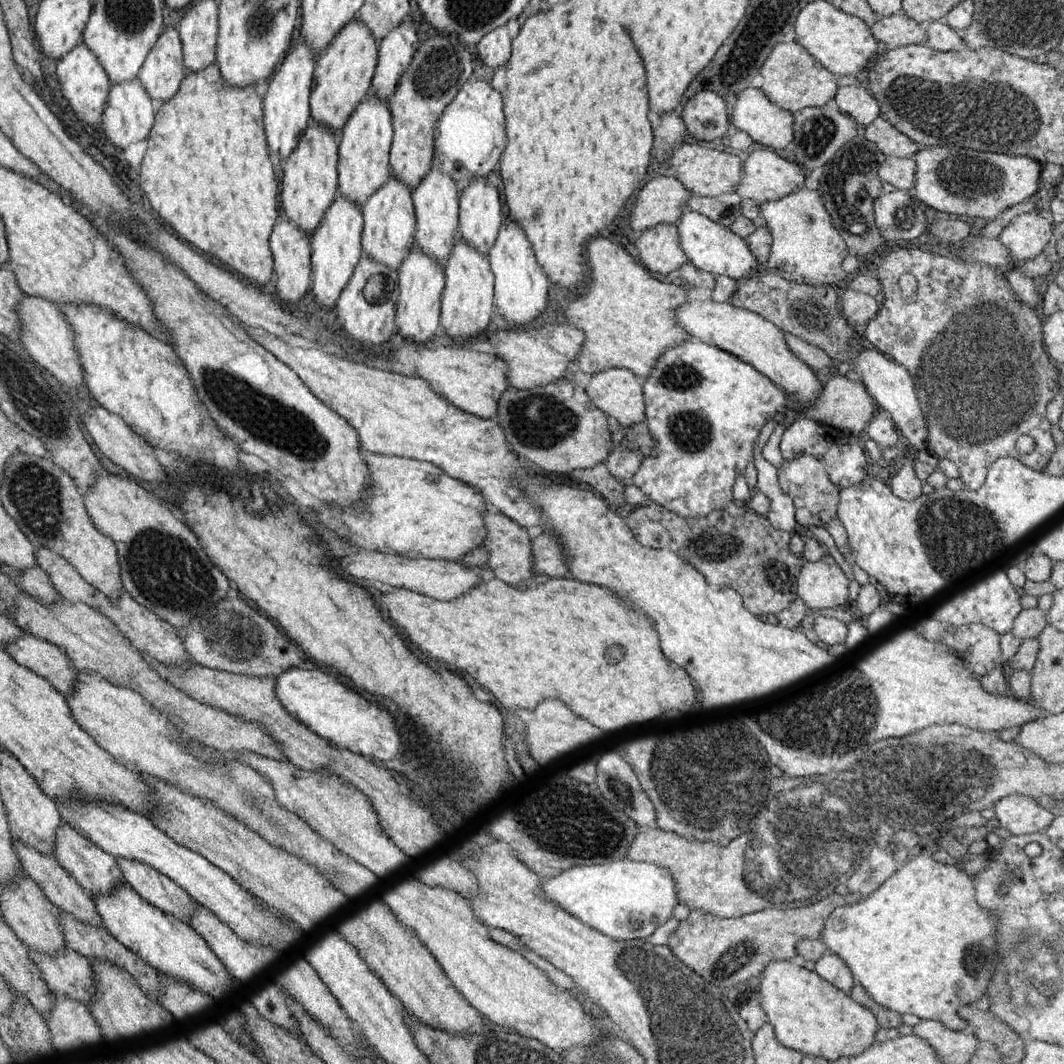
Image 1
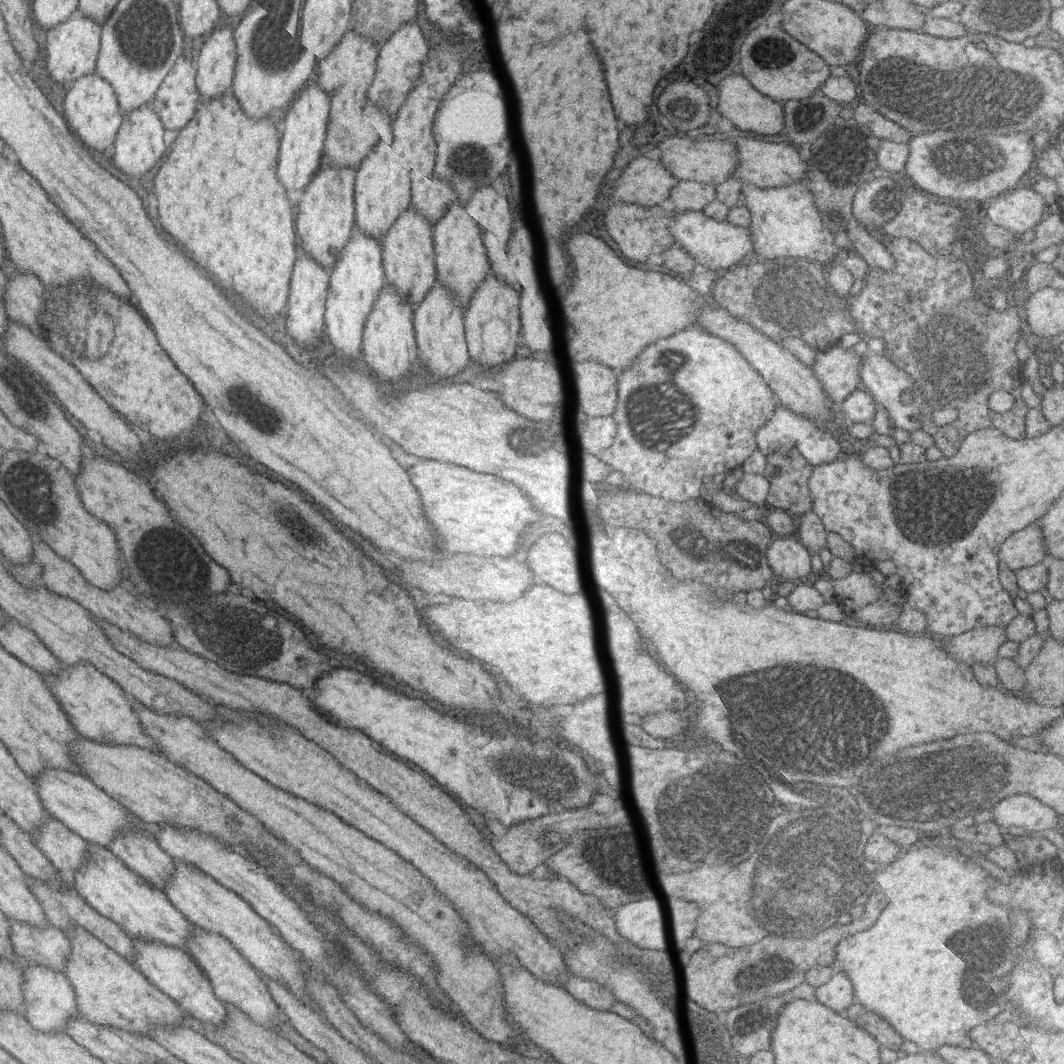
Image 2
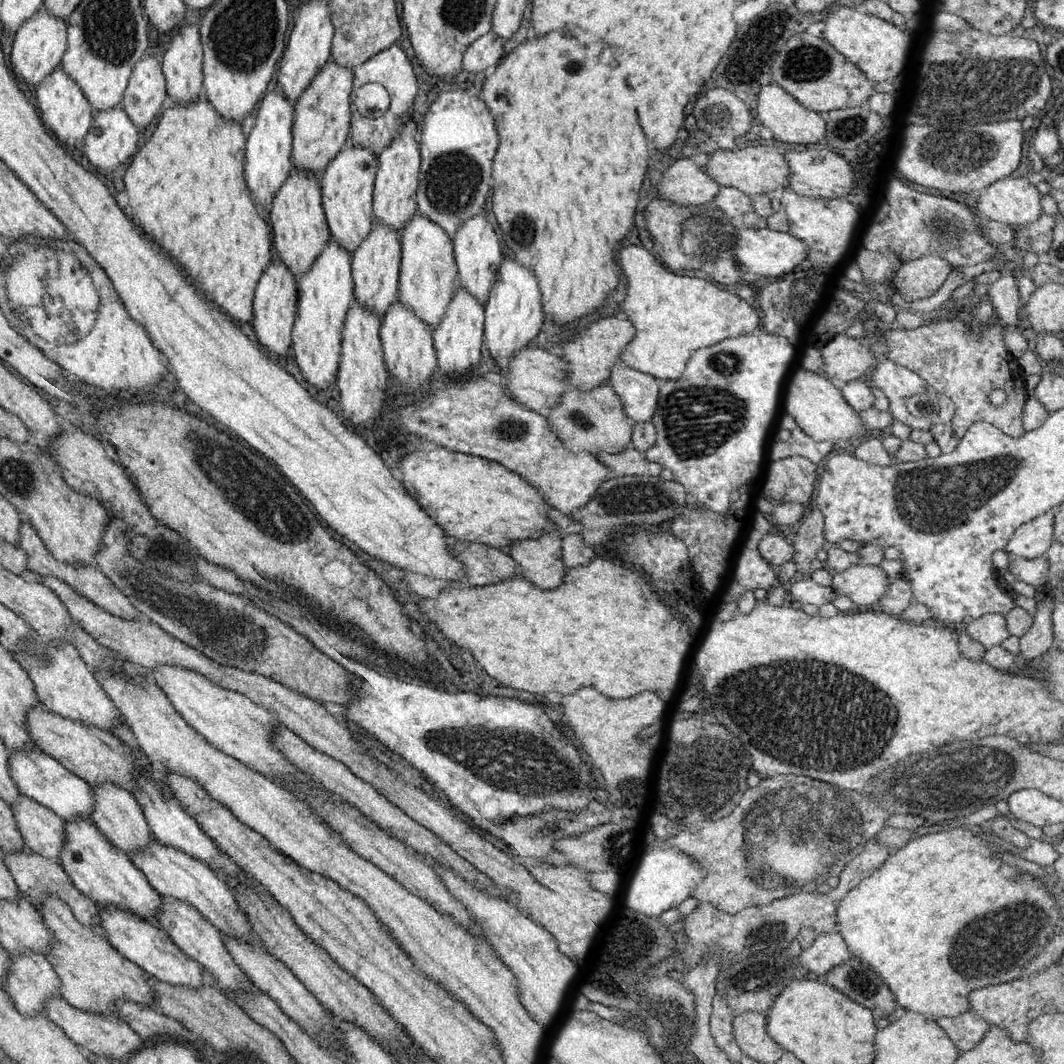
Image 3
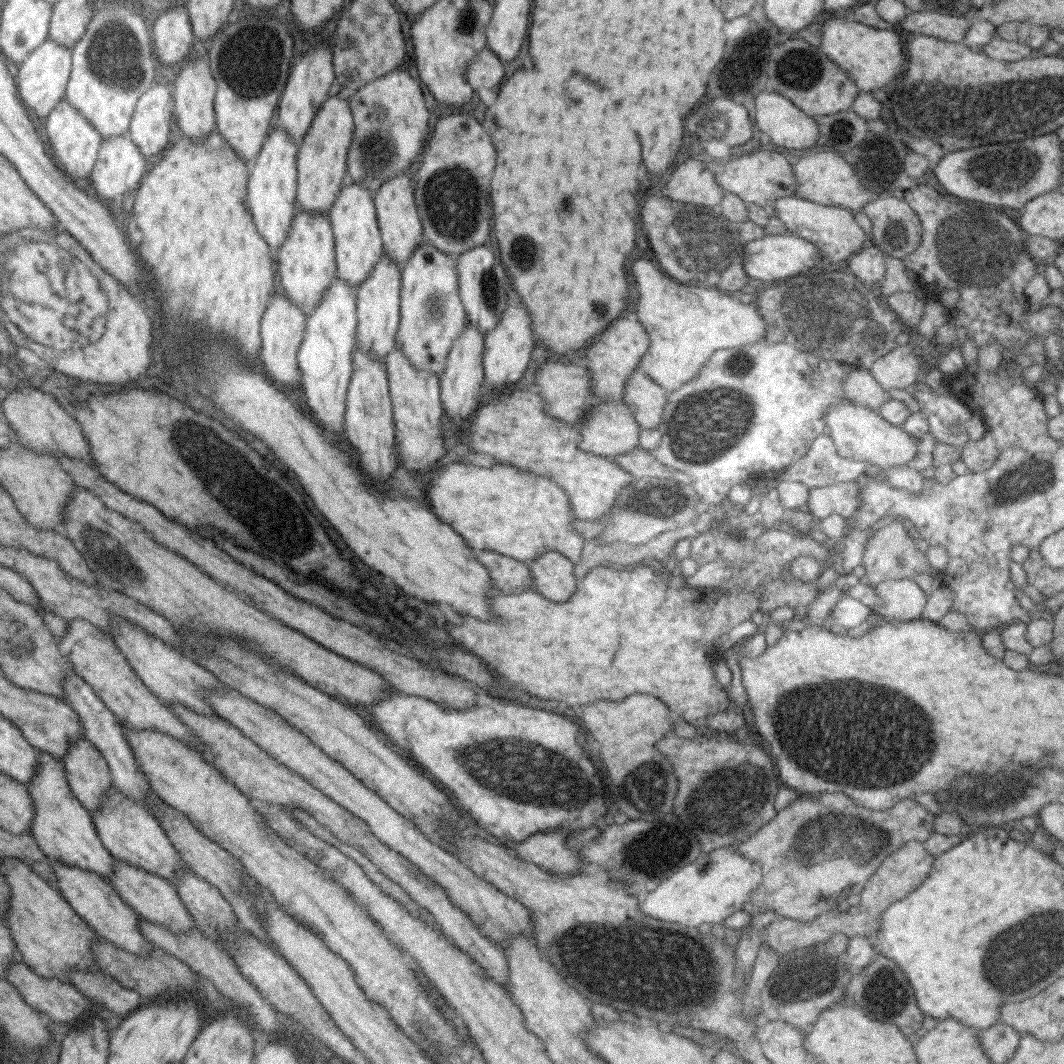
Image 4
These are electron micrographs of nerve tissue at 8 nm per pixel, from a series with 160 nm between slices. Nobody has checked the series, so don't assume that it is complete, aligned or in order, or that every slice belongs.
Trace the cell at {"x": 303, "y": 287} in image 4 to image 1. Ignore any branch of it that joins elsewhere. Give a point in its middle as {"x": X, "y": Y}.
{"x": 309, "y": 180}

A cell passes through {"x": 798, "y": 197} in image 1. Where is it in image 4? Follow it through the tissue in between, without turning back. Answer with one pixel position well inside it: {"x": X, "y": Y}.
{"x": 833, "y": 230}

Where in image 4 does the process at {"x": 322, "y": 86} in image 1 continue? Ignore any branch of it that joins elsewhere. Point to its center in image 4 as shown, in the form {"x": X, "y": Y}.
{"x": 321, "y": 163}

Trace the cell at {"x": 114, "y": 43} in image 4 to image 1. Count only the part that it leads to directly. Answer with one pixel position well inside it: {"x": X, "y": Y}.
{"x": 126, "y": 20}

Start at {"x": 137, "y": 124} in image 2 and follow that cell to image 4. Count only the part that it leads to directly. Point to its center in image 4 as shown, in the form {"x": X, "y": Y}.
{"x": 118, "y": 170}

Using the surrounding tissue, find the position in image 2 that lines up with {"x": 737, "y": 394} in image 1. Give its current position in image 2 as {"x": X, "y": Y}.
{"x": 707, "y": 375}

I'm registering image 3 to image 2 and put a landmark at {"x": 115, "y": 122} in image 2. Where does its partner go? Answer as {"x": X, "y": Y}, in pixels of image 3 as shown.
{"x": 87, "y": 100}

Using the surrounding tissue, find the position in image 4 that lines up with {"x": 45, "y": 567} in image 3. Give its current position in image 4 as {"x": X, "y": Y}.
{"x": 31, "y": 555}

